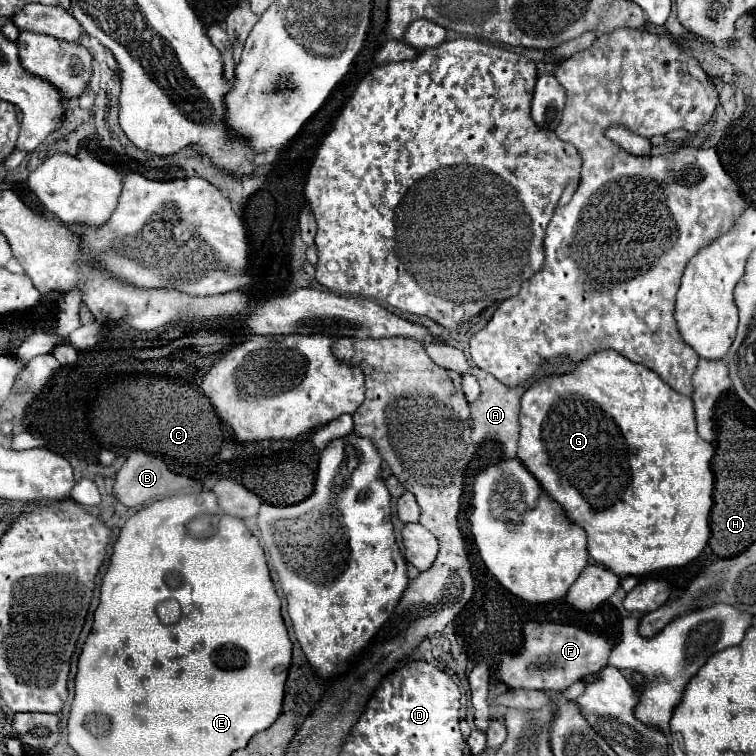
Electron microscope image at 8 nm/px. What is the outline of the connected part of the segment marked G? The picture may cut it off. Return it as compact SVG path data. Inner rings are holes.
M614 349L598 351L588 355L584 361L574 363L574 367L562 375L548 375L536 381L532 387L528 387L520 401L520 449L518 457L526 465L526 469L538 477L540 485L550 493L552 499L556 499L560 505L564 505L568 517L574 523L580 523L584 531L588 533L588 553L596 563L606 565L616 575L646 575L660 569L670 567L682 567L696 559L706 543L708 543L708 517L712 509L712 489L714 489L714 475L710 471L710 459L714 455L714 445L700 439L696 433L696 421L694 421L694 409L692 399L686 395L680 395L678 391L670 389L666 381L658 377L658 373L646 369L644 365L638 365L624 355L620 355Z

